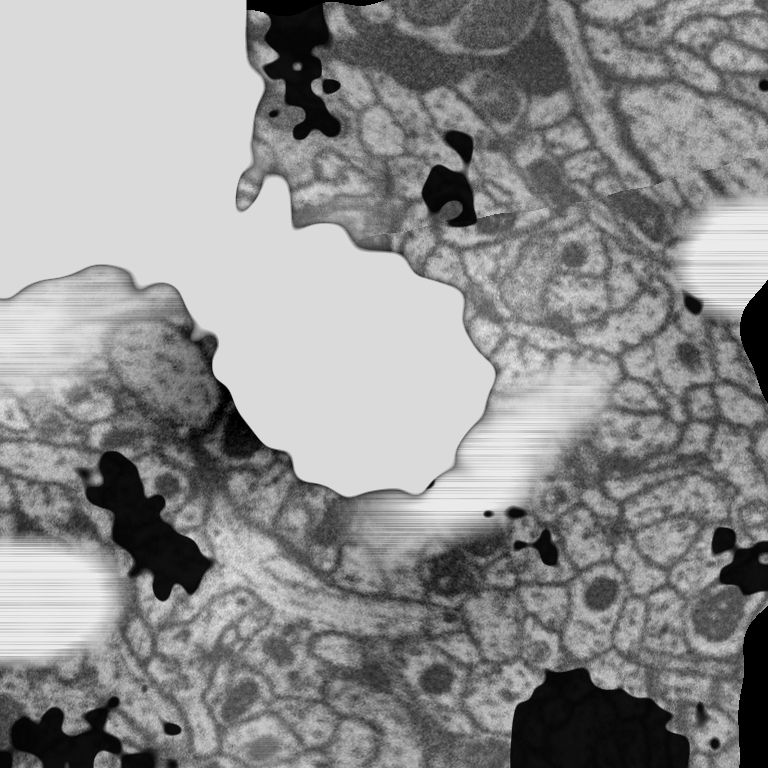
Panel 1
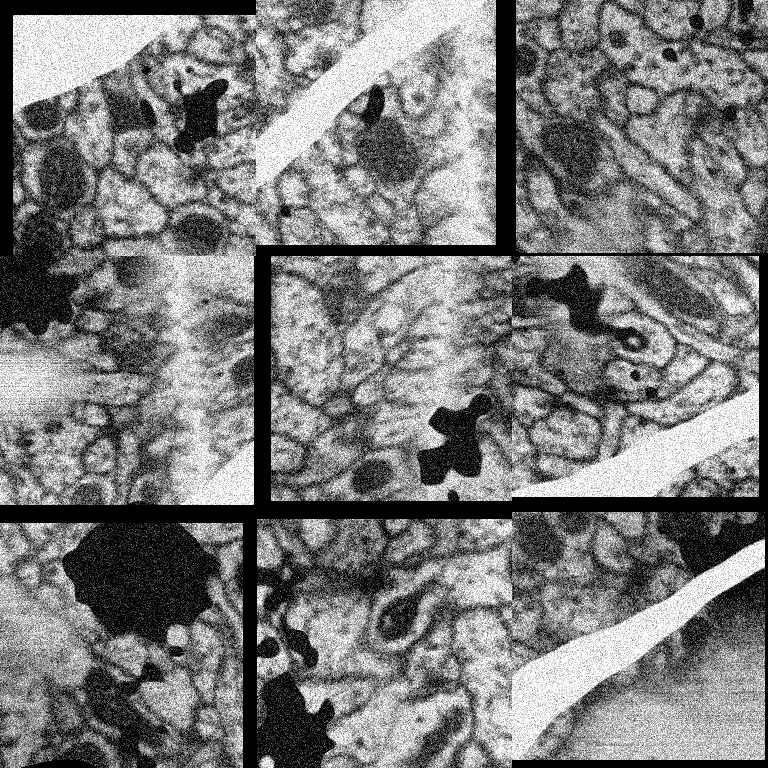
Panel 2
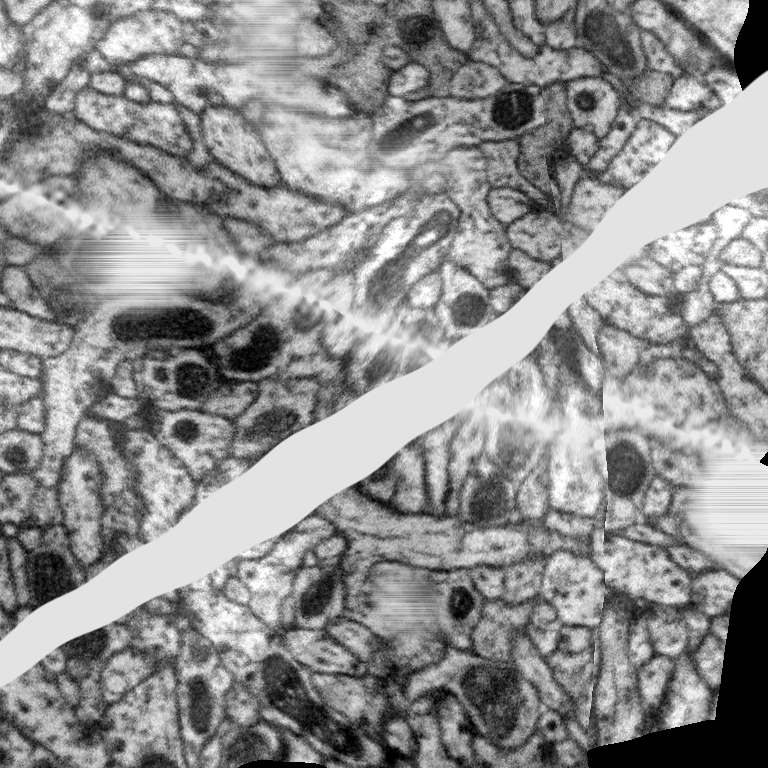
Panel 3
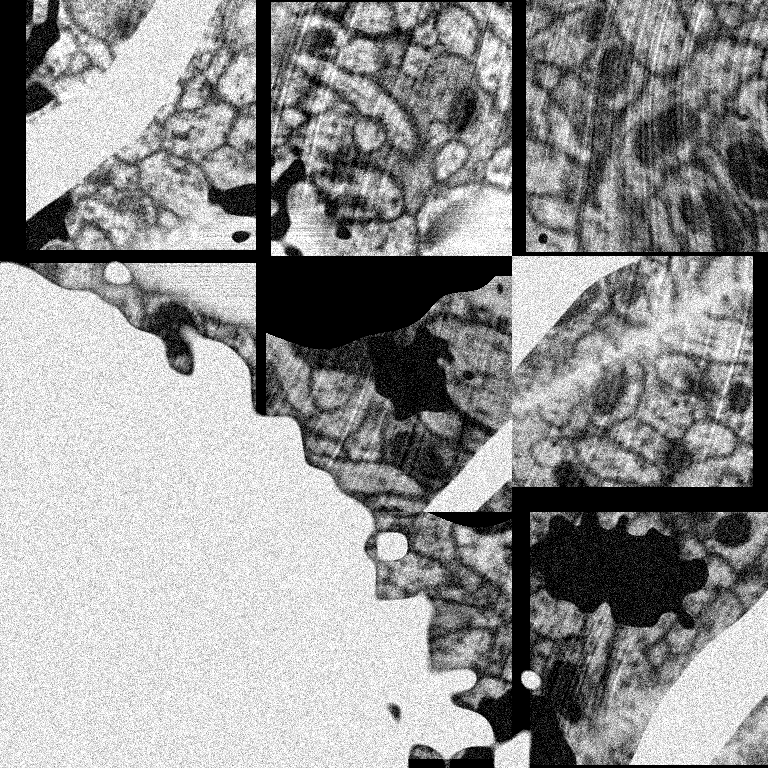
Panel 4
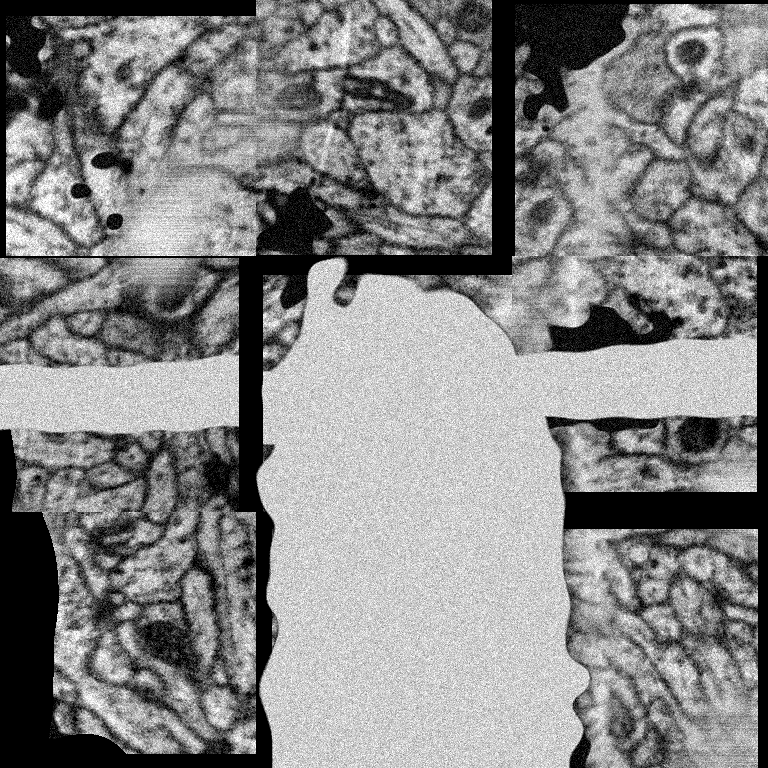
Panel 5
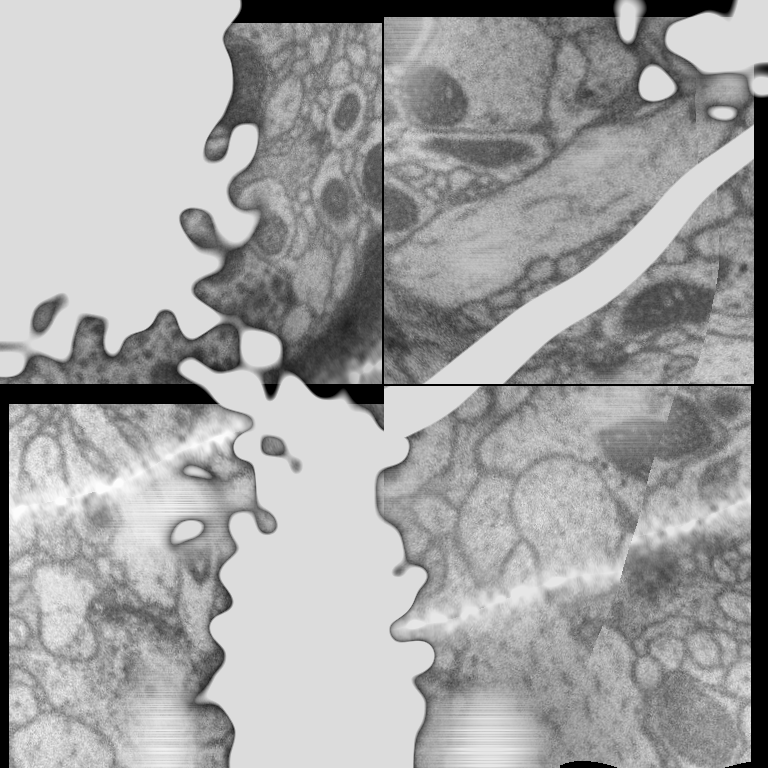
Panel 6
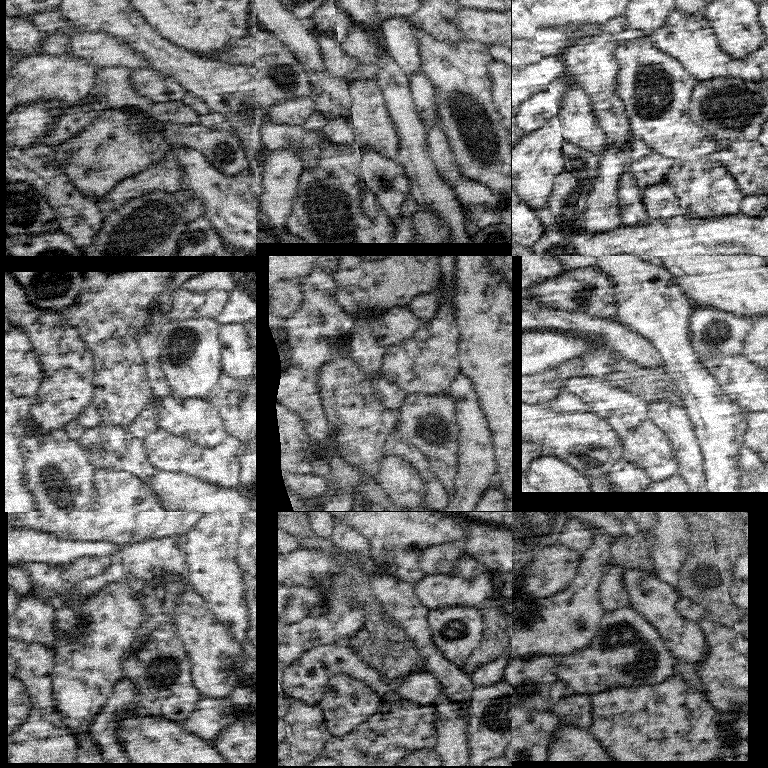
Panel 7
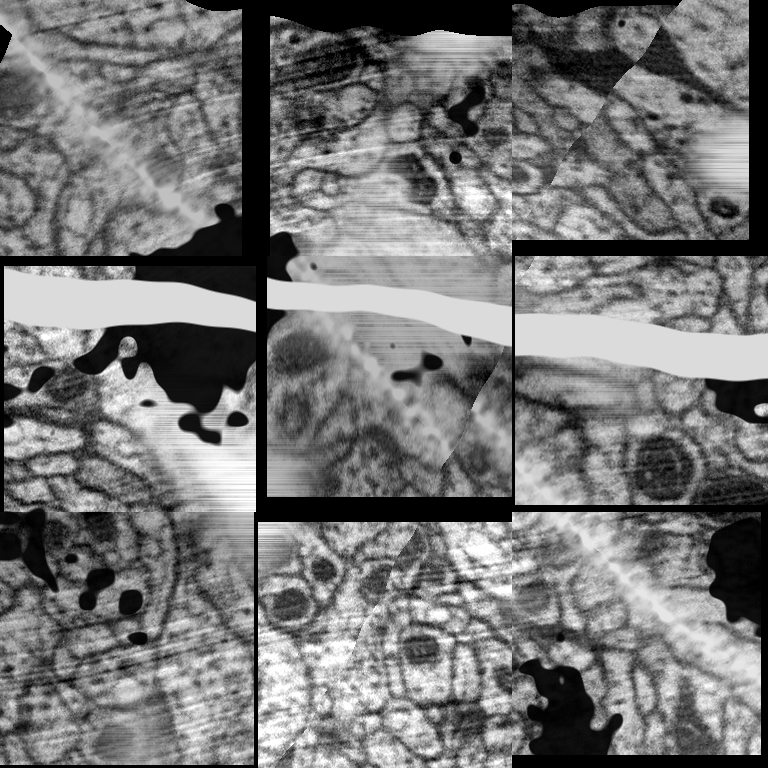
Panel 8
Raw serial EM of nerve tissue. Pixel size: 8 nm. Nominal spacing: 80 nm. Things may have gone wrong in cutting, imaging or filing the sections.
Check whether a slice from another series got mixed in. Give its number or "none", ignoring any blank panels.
6

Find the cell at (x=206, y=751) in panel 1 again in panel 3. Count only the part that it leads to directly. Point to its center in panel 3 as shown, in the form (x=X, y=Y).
(x=269, y=578)

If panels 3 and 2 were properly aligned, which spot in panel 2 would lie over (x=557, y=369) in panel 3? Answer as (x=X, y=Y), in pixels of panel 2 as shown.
(x=122, y=124)

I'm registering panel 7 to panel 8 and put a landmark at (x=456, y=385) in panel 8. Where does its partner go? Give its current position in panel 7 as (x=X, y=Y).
(x=235, y=65)

